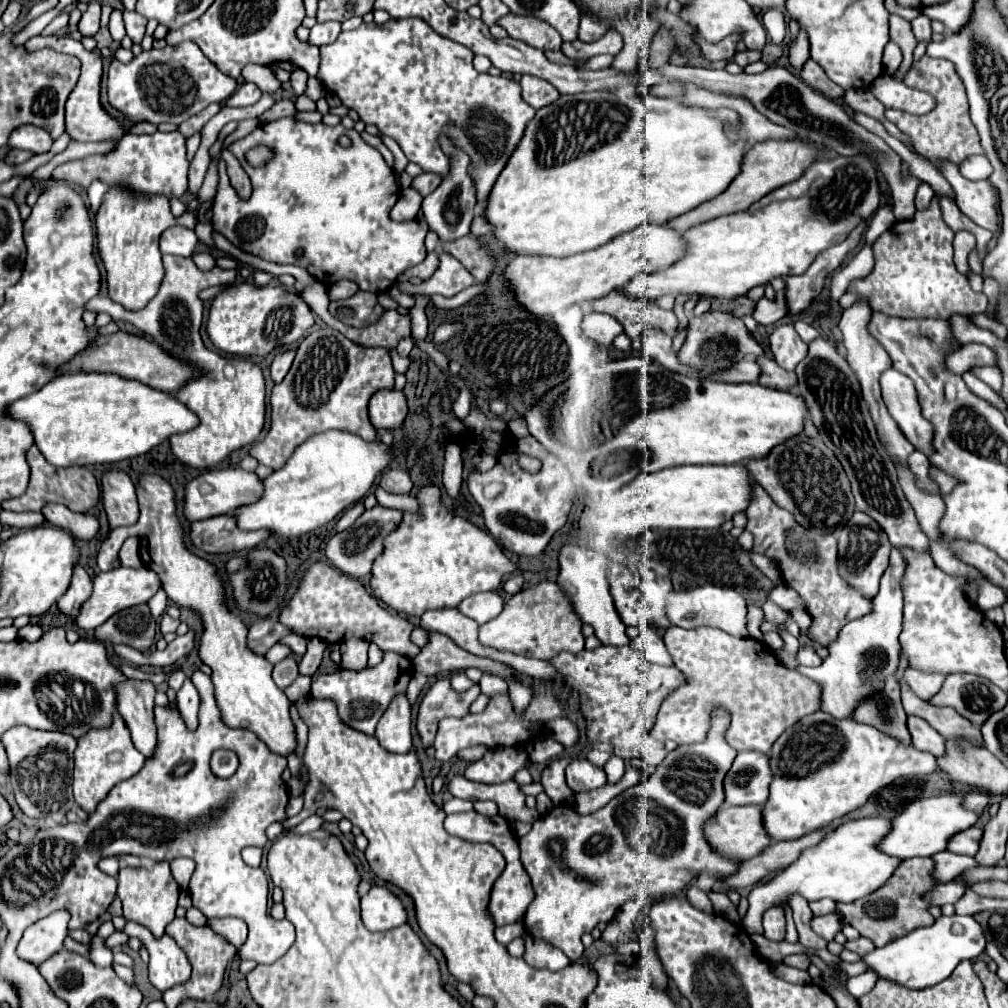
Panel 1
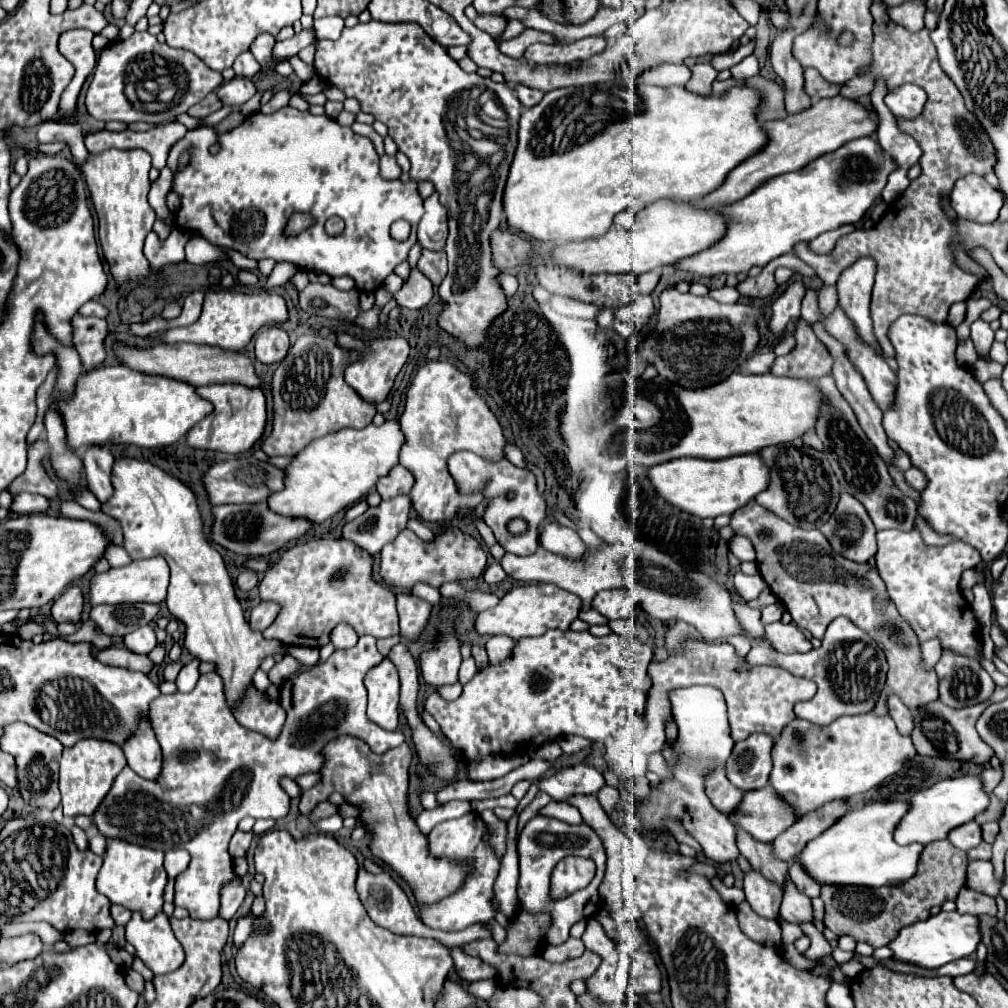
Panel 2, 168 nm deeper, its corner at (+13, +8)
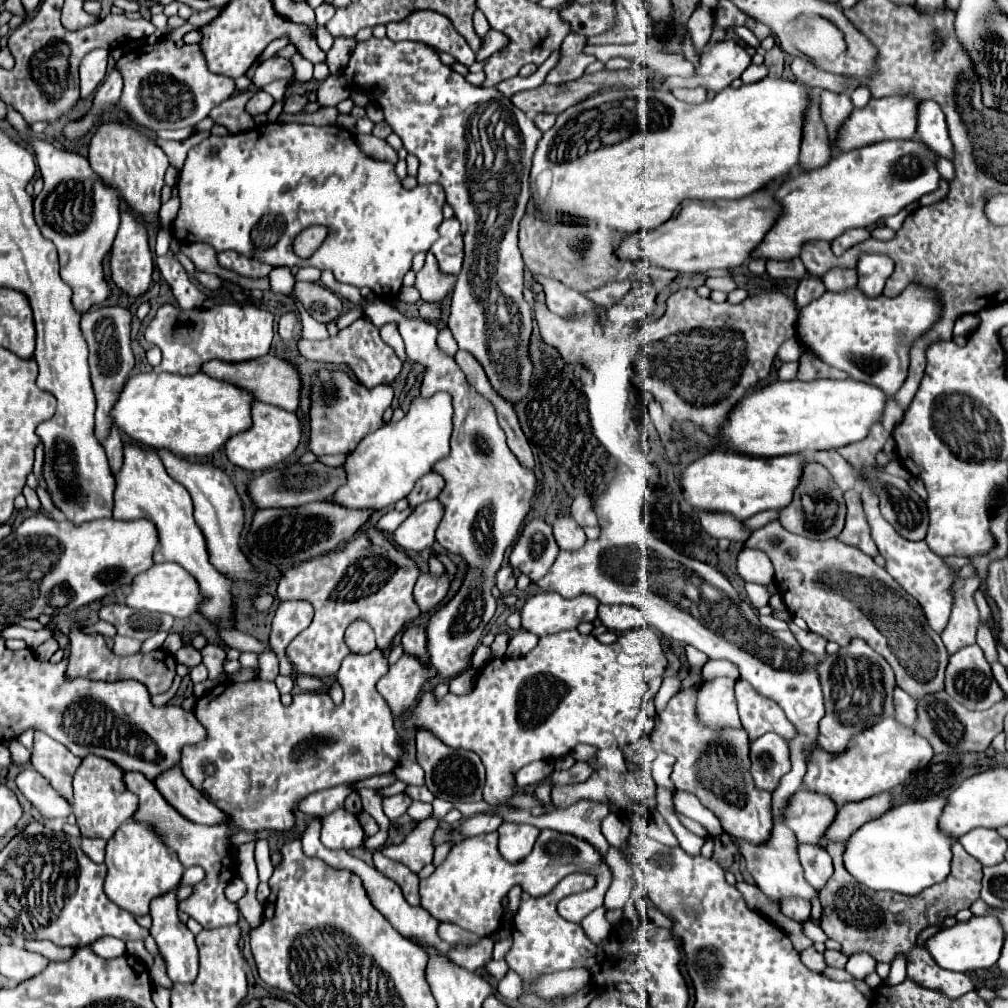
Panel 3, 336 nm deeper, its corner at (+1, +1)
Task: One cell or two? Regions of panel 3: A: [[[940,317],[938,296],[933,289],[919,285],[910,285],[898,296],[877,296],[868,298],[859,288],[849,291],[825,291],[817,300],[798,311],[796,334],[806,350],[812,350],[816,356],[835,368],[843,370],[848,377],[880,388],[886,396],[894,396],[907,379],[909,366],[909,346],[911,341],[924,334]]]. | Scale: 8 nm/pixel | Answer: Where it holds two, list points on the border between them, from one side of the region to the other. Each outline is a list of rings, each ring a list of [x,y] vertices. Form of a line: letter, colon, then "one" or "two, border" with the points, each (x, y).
A: one

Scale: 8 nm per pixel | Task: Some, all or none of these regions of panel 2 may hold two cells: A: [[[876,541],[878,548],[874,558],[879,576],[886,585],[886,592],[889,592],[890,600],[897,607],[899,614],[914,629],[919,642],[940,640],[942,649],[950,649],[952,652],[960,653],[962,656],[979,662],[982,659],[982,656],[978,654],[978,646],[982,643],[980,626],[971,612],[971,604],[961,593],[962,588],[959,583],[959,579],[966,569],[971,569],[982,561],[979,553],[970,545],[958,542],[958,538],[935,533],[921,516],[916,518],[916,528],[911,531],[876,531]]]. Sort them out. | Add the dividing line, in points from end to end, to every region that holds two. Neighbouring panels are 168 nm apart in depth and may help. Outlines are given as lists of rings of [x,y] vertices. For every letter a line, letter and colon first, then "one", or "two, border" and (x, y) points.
A: two, border (916, 527), (921, 538), (927, 544), (941, 545), (948, 542), (957, 542)

